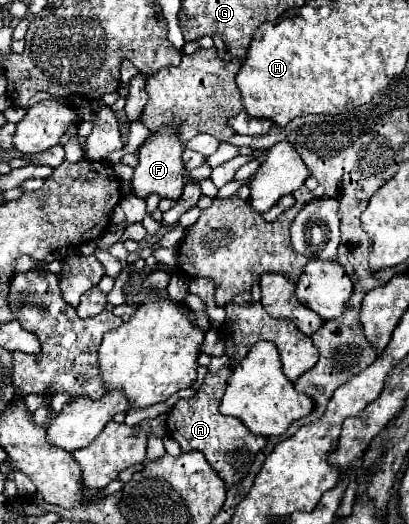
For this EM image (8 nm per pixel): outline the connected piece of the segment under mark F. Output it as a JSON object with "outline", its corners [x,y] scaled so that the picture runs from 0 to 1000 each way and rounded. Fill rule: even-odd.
{"outline":[[[396,242],[386,258],[367,258],[362,269],[337,288],[337,315],[328,319],[328,334],[323,334],[328,372],[357,380],[362,372],[381,368],[396,380],[435,380],[445,372],[450,330],[455,330],[455,323],[440,311],[445,307],[440,296],[445,296],[445,273],[435,258],[425,258],[425,246]]]}

